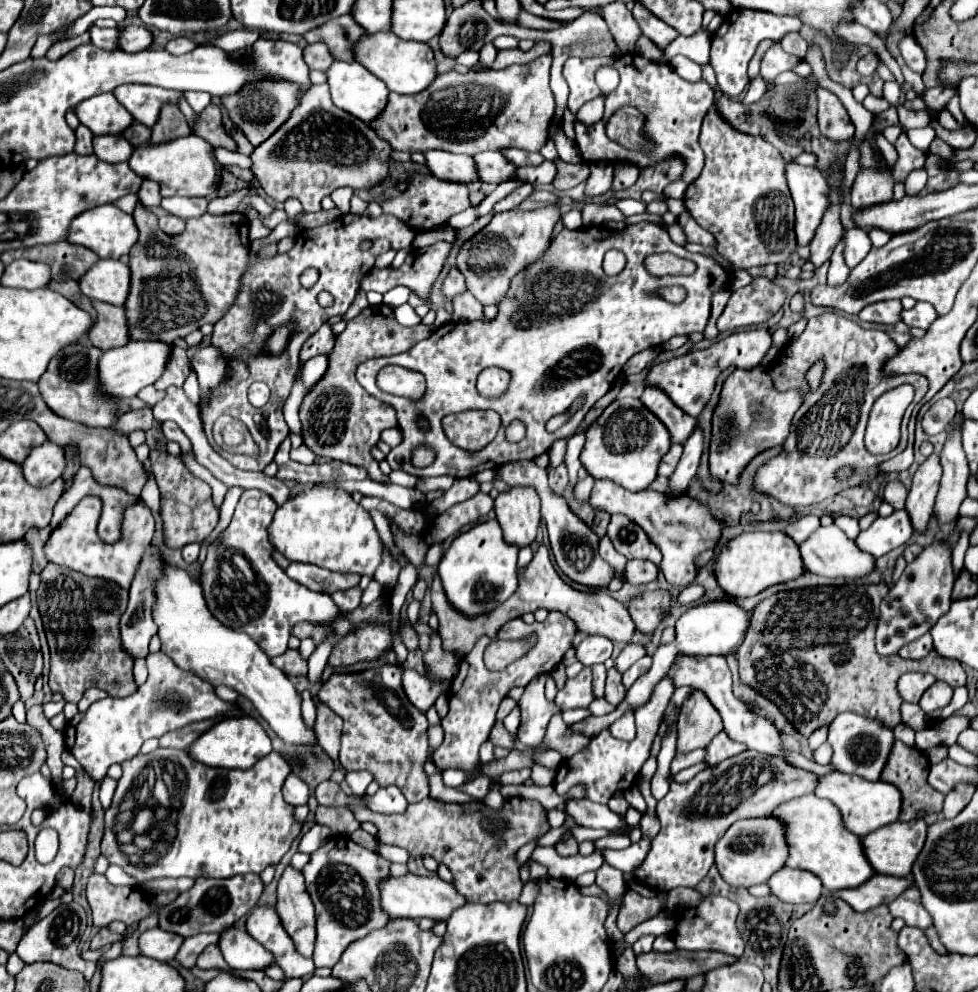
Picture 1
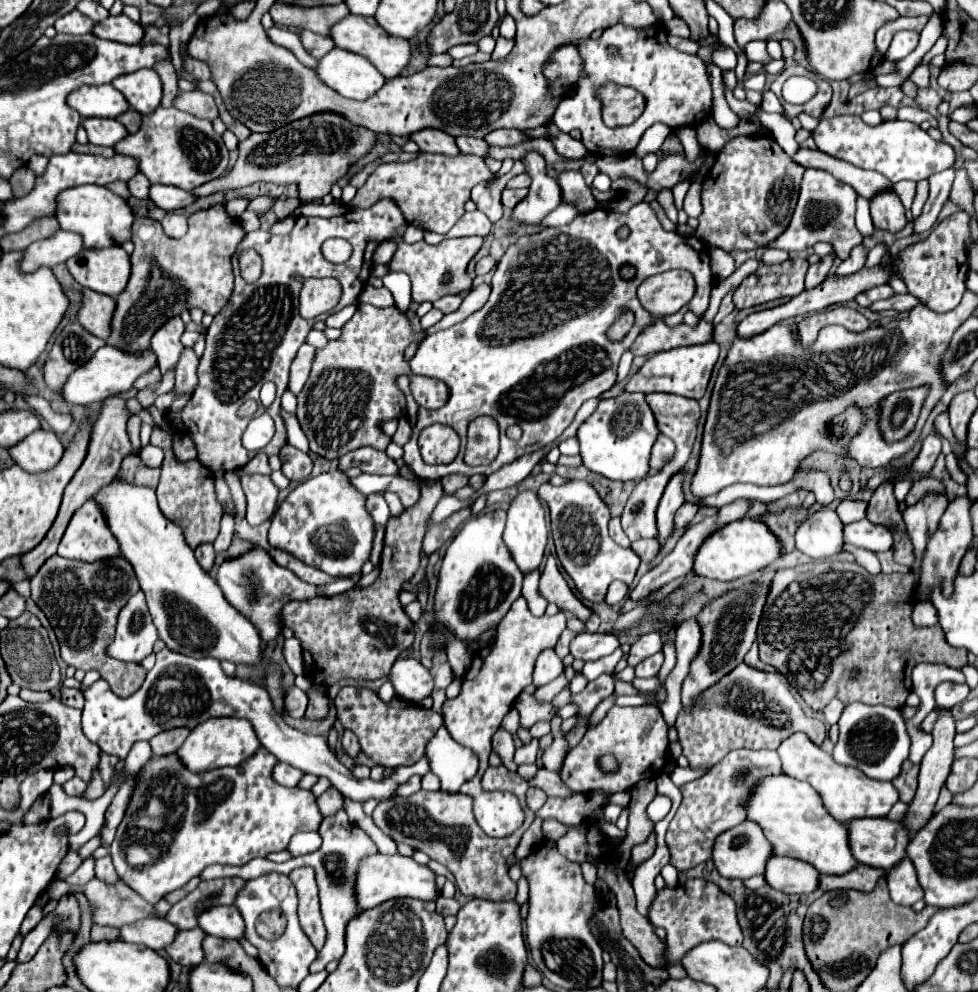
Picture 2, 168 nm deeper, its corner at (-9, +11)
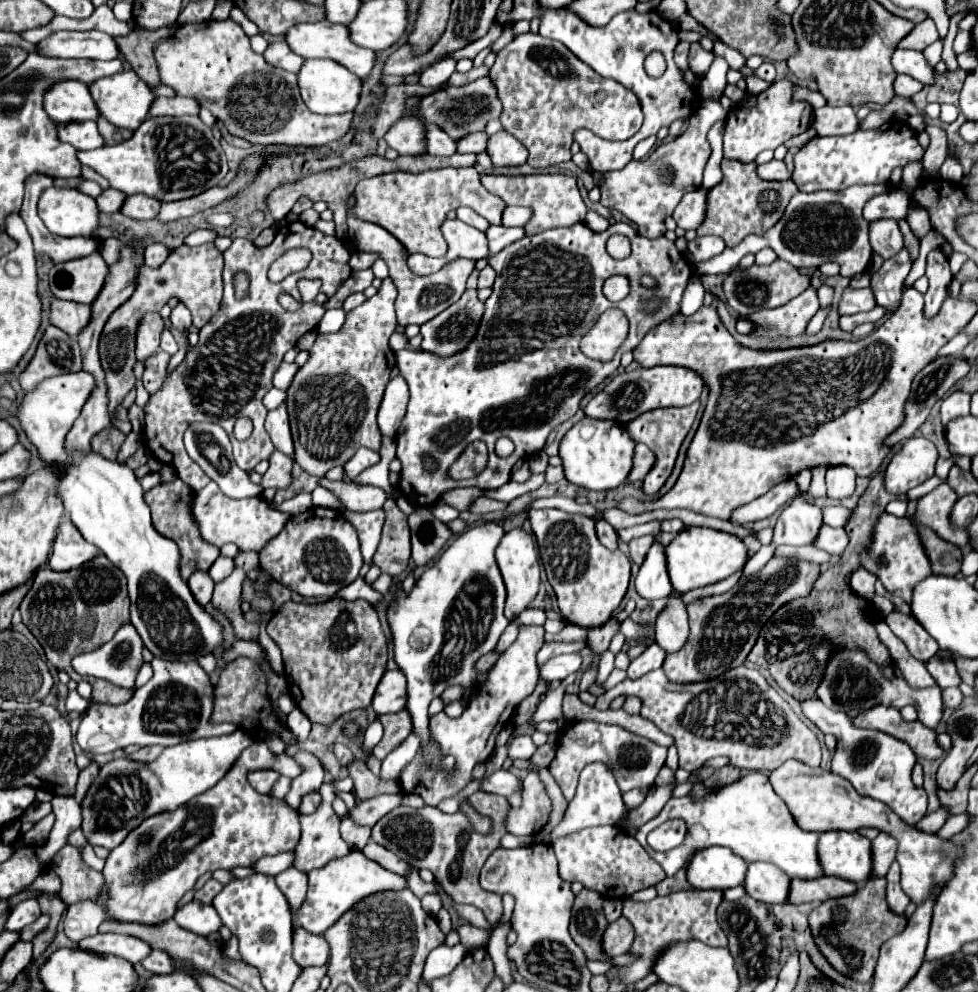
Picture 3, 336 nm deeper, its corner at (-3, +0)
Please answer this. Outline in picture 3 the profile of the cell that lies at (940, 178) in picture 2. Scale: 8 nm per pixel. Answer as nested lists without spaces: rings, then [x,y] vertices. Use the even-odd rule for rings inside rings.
[[[904,246],[894,258],[888,258],[876,274],[872,274],[870,288],[874,290],[876,302],[888,308],[888,312],[894,312],[900,306],[902,286],[910,268],[912,268],[912,256]]]

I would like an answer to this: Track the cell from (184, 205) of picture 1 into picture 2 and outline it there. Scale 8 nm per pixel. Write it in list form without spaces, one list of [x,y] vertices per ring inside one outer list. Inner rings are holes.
[[[152,185],[148,191],[148,199],[164,211],[184,209],[196,201],[188,191],[178,189],[178,187],[164,187],[164,185]]]

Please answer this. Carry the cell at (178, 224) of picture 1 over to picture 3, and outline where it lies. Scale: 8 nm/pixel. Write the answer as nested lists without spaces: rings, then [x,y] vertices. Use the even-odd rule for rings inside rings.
[[[152,242],[152,244],[146,246],[146,250],[144,250],[144,262],[146,262],[148,266],[160,266],[160,264],[168,258],[168,254],[170,254],[170,250],[168,250],[166,244],[162,244],[162,242]]]

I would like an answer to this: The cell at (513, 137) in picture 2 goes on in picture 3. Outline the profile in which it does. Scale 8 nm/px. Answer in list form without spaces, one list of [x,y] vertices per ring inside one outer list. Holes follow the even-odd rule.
[[[478,132],[478,134],[468,134],[464,136],[462,140],[458,140],[458,152],[460,154],[466,154],[466,152],[474,152],[474,154],[480,154],[486,150],[486,134]]]

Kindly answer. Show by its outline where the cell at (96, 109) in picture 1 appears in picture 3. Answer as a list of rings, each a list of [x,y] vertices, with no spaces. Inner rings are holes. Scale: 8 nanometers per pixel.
[[[60,82],[46,92],[44,110],[48,116],[58,122],[82,122],[82,120],[98,120],[98,108],[90,98],[90,90],[82,82]]]

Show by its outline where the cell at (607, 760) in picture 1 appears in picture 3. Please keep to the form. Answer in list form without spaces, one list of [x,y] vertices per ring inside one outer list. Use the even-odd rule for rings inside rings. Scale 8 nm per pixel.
[[[582,720],[582,722],[576,722],[566,734],[560,736],[556,758],[550,764],[550,774],[562,788],[564,798],[570,802],[574,798],[574,790],[578,786],[578,774],[590,762],[606,762],[614,772],[622,794],[626,794],[632,788],[654,786],[654,778],[658,776],[660,768],[664,766],[664,760],[666,760],[666,748],[654,744],[648,738],[640,738],[620,726]]]

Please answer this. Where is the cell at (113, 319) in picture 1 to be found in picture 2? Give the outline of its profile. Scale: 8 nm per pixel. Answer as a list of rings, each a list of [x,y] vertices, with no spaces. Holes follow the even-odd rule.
[[[84,289],[82,291],[82,307],[78,309],[76,317],[78,317],[78,323],[88,333],[92,333],[100,339],[108,339],[110,319],[112,319],[114,309],[116,309],[116,301],[112,297]]]

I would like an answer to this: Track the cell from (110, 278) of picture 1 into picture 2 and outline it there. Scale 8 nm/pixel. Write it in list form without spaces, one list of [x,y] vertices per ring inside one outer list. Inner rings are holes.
[[[122,247],[82,249],[78,255],[74,255],[66,261],[66,267],[78,285],[88,287],[102,295],[110,295],[110,297],[118,297],[120,291],[124,291],[128,277],[130,277],[130,257]]]

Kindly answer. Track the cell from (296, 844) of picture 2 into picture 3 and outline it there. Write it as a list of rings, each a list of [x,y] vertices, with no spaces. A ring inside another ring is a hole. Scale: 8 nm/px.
[[[286,852],[286,854],[278,854],[278,856],[266,856],[260,858],[254,868],[266,876],[278,876],[282,870],[290,868],[294,864],[294,852]]]

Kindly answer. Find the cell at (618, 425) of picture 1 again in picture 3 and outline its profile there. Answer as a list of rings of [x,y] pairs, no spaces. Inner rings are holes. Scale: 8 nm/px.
[[[582,418],[578,424],[574,424],[568,430],[568,434],[564,436],[564,440],[560,444],[560,458],[562,458],[566,480],[580,486],[580,488],[586,488],[586,490],[612,490],[612,488],[618,488],[620,484],[626,482],[626,478],[632,470],[634,446],[636,446],[636,442],[630,438],[628,430],[622,424],[618,424],[618,422],[608,424],[608,420]]]

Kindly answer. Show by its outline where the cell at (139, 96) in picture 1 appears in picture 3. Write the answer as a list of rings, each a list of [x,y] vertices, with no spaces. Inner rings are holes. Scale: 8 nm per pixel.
[[[124,70],[120,74],[98,80],[90,86],[90,92],[92,92],[96,106],[100,108],[102,118],[106,118],[108,122],[112,122],[118,128],[128,128],[128,130],[136,130],[146,120],[148,110],[156,98],[152,94],[152,90],[146,86],[146,82],[142,82],[138,78],[138,74],[134,74],[134,70]]]

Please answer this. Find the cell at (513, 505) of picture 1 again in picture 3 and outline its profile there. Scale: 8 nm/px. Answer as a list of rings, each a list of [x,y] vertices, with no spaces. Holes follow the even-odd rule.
[[[514,528],[514,530],[506,532],[502,542],[496,548],[496,562],[498,562],[498,568],[502,572],[502,578],[504,578],[504,584],[508,590],[506,618],[514,620],[524,608],[530,606],[530,602],[538,594],[538,586],[540,586],[541,563],[534,538],[524,528]]]

